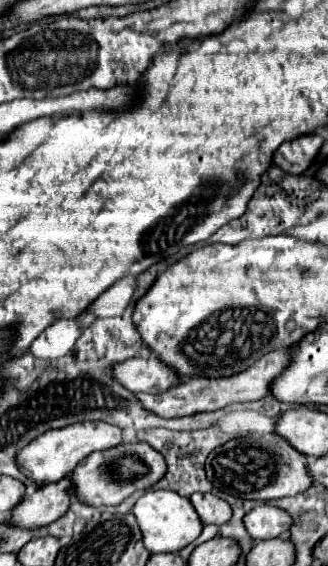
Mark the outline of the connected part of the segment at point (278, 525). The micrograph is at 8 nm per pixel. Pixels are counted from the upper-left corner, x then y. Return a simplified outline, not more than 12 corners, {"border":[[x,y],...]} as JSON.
{"border":[[273,505],[245,515],[249,535],[273,539],[287,533],[293,519]]}

